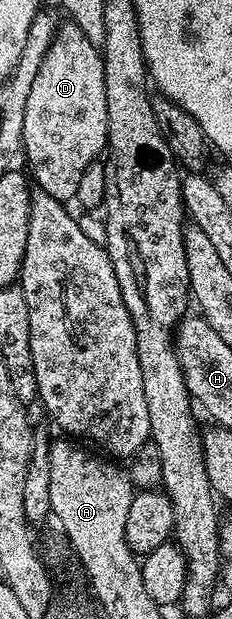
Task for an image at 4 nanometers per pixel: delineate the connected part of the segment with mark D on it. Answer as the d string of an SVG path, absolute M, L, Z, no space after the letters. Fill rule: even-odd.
M63 24L58 27L39 75L33 82L28 103L25 104L22 148L26 165L31 165L29 174L34 185L64 204L74 199L85 168L89 168L89 164L93 164L108 149L103 55L90 40L83 37L82 31L68 26Z

